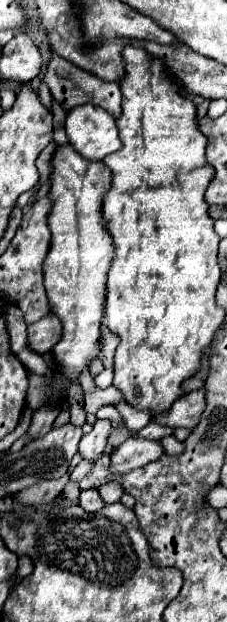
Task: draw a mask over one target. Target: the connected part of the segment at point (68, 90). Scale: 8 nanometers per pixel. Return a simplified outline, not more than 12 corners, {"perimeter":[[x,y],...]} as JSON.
{"perimeter":[[55,55],[43,81],[67,111],[99,105],[119,117],[121,89]]}

